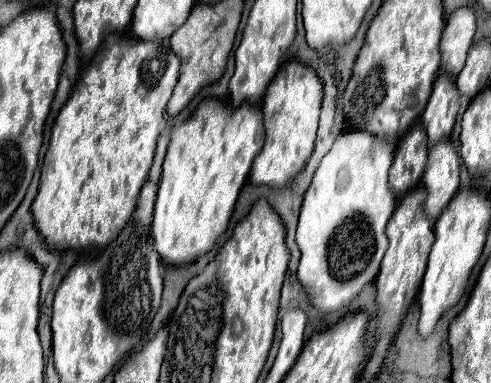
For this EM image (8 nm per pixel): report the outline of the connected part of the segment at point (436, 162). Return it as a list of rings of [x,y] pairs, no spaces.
[[[441,140],[429,150],[423,186],[427,190],[423,208],[435,222],[459,190],[459,148],[455,142]]]

